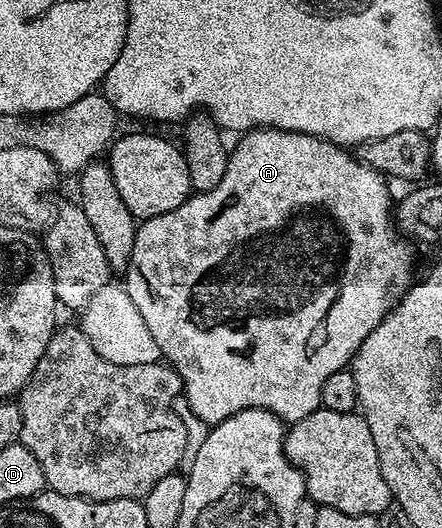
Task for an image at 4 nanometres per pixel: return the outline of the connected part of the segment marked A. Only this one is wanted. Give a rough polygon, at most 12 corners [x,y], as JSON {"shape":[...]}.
{"shape":[[243,132],[126,290],[215,425],[320,410],[414,282],[389,180]]}

